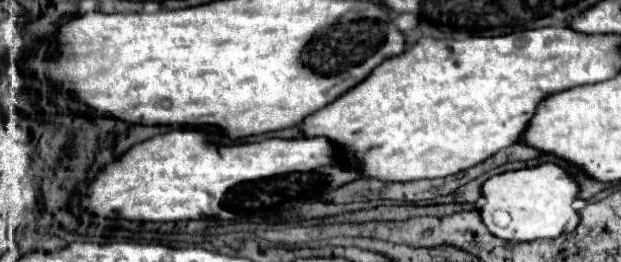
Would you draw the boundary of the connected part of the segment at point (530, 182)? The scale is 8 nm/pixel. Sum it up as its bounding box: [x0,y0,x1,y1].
[481,163,581,241]

